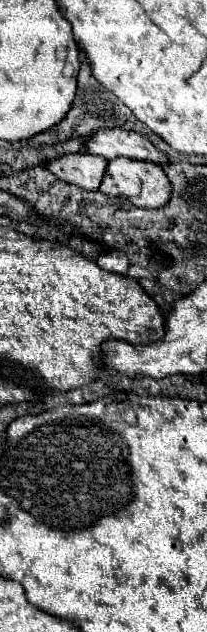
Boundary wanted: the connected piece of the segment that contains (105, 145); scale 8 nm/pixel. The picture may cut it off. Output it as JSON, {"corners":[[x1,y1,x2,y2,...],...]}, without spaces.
{"corners":[[99,129,85,141,85,147,91,155,101,155,107,161,115,157,133,157,157,163,167,161,167,155,155,149,147,137,125,129]]}

